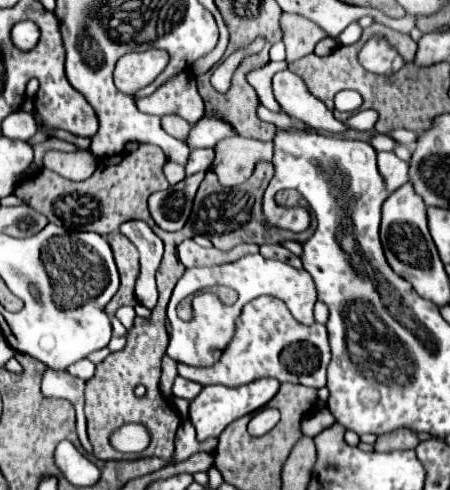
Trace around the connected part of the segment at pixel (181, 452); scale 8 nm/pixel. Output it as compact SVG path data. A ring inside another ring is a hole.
M185 418L177 430L177 436L175 436L175 462L179 460L185 460L187 456L191 456L193 452L199 452L199 450L207 450L207 452L213 452L217 446L217 440L207 440L207 442L197 442L195 438L195 428L191 424L189 418Z

